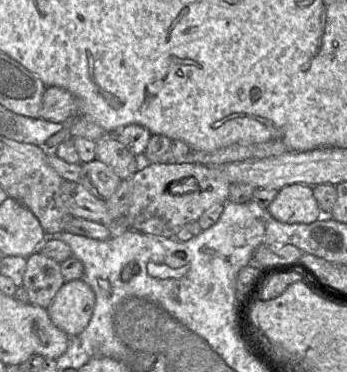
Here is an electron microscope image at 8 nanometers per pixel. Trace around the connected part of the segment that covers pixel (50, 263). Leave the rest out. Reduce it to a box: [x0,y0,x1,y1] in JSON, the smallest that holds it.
[22,252,64,309]

